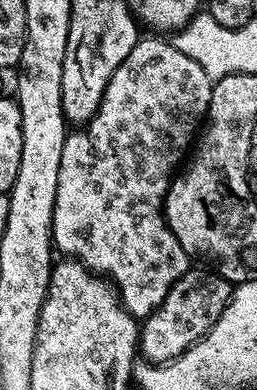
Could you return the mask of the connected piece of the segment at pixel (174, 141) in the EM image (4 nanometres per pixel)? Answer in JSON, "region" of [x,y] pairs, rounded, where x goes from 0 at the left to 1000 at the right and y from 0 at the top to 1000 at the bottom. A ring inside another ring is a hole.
{"region":[[[553,97],[541,100],[529,118],[514,118],[514,138],[498,138],[498,149],[482,149],[482,159],[467,159],[451,190],[436,190],[436,210],[420,210],[420,231],[405,231],[389,282],[374,282],[374,292],[350,305],[350,315],[331,321],[327,333],[288,333],[261,346],[249,364],[249,395],[233,395],[233,467],[218,467],[218,518],[202,549],[206,633],[245,659],[315,667],[331,687],[377,697],[385,708],[424,718],[459,741],[459,762],[475,767],[479,785],[529,815],[588,810],[623,785],[623,774],[638,774],[638,764],[654,764],[654,744],[669,744],[669,733],[685,733],[693,715],[747,682],[747,659],[716,641],[716,631],[700,631],[700,621],[685,621],[685,600],[669,600],[669,590],[646,577],[638,526],[661,464],[696,438],[716,403],[743,387],[747,372],[774,346],[778,321],[798,310],[825,223],[809,190],[794,190],[794,179],[778,179],[778,169],[763,159],[747,159],[747,149],[732,149],[732,138],[700,138],[700,128],[685,128],[685,118],[658,100],[615,100],[630,103]]]}

